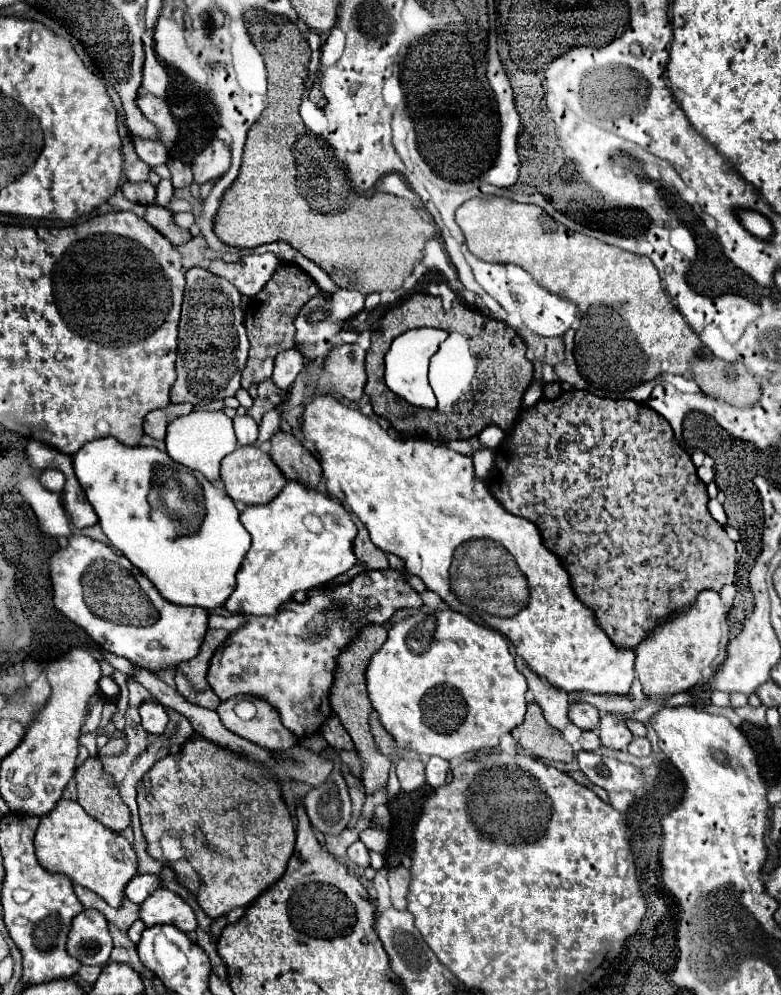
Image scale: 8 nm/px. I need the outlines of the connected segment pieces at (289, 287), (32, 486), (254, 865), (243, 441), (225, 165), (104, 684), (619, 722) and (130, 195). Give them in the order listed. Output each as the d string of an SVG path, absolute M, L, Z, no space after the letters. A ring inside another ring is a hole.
M281 264L277 268L277 272L273 274L273 278L267 282L267 286L263 286L263 290L255 298L249 298L247 312L245 312L245 328L247 328L251 348L249 348L247 366L245 366L243 378L241 378L243 388L249 388L251 384L269 378L273 374L275 356L279 352L295 346L293 320L299 314L301 306L309 300L309 296L307 296L309 284L313 284L311 276L307 272L303 272L299 266Z
M29 476L29 478L21 480L17 488L19 488L21 496L27 500L27 504L33 508L33 512L39 520L39 528L45 534L49 534L53 538L59 538L59 536L69 538L71 536L69 518L67 518L67 512L61 506L59 494L45 490L39 484L37 476Z
M197 736L189 738L177 754L155 762L155 766L145 774L145 778L153 786L153 802L147 800L141 790L137 794L147 854L153 860L169 866L175 872L177 882L195 896L197 904L213 920L229 914L235 908L249 906L261 892L265 892L283 876L289 858L293 856L295 826L281 798L279 786L267 780L267 772L269 770L261 764L243 760L241 756ZM165 834L181 842L183 858L167 862L161 848L161 838Z
M235 416L233 418L233 426L235 426L235 434L237 434L237 442L239 446L249 446L255 444L257 440L257 422L251 416Z
M213 138L209 142L209 146L195 158L195 162L191 166L195 182L203 184L203 182L221 178L229 170L229 164L231 164L229 146L223 140Z
M109 676L101 678L101 682L99 682L99 688L101 688L101 692L103 692L105 696L109 696L109 698L115 698L115 696L119 696L119 686L117 686L117 684L115 684L115 680L113 680L113 678L109 678Z
M607 714L599 720L599 738L601 744L611 750L625 750L633 740L631 732L625 726L625 718L615 714Z
M125 182L123 194L125 194L127 200L137 202L137 204L145 204L145 206L153 204L153 200L155 200L155 188L149 182L139 182L139 184Z

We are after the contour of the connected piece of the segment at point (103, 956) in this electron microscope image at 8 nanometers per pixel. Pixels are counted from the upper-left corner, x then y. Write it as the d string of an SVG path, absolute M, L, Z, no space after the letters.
M85 910L73 918L67 952L81 964L105 966L113 950L107 920L97 910Z

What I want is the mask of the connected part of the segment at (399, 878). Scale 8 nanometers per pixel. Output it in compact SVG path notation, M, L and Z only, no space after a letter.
M399 866L389 872L389 888L391 888L391 902L397 910L407 910L407 886L411 882L411 874L407 868Z

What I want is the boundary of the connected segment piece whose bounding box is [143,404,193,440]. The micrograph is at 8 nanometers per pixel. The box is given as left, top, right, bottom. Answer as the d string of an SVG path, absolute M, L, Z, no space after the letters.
M169 404L167 408L161 408L161 410L151 410L147 416L145 416L145 424L143 424L143 430L145 434L149 434L151 438L155 440L163 440L165 438L165 428L171 420L175 420L177 416L183 416L183 414L189 414L193 410L191 404Z

